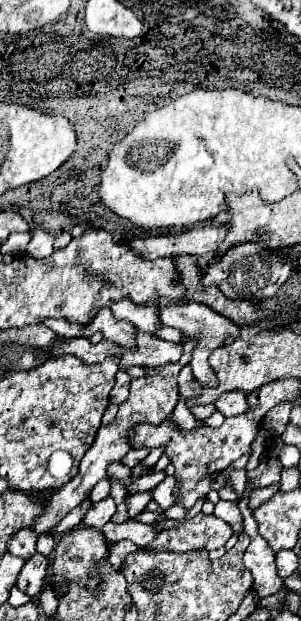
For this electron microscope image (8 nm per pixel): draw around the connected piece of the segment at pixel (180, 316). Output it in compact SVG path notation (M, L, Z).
M166 300L166 302L158 304L158 306L160 306L160 308L158 308L160 320L162 320L166 326L174 326L174 328L186 332L188 336L192 336L192 338L198 342L198 344L196 344L196 350L192 352L192 362L190 362L192 372L194 372L196 380L198 380L202 386L206 386L206 388L216 388L216 386L218 386L218 378L216 378L212 366L208 364L208 356L212 354L212 350L216 350L218 346L222 346L224 338L228 338L228 336L236 336L236 338L238 338L238 336L240 336L240 326L234 324L230 318L214 312L212 308L206 308L204 304L196 304L196 302L178 302L178 304L174 302L174 304L172 304L170 300Z

